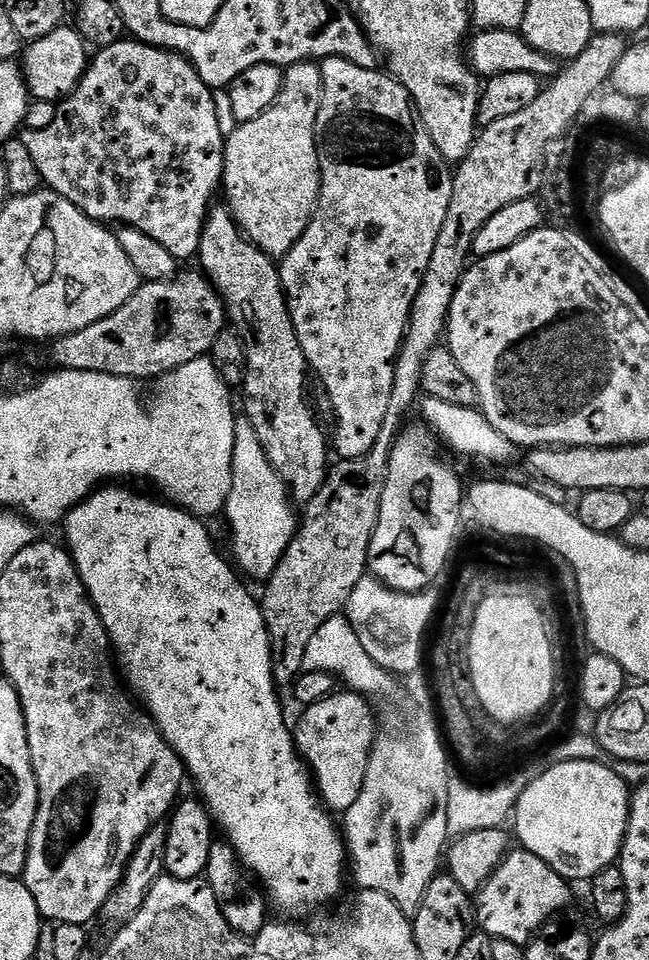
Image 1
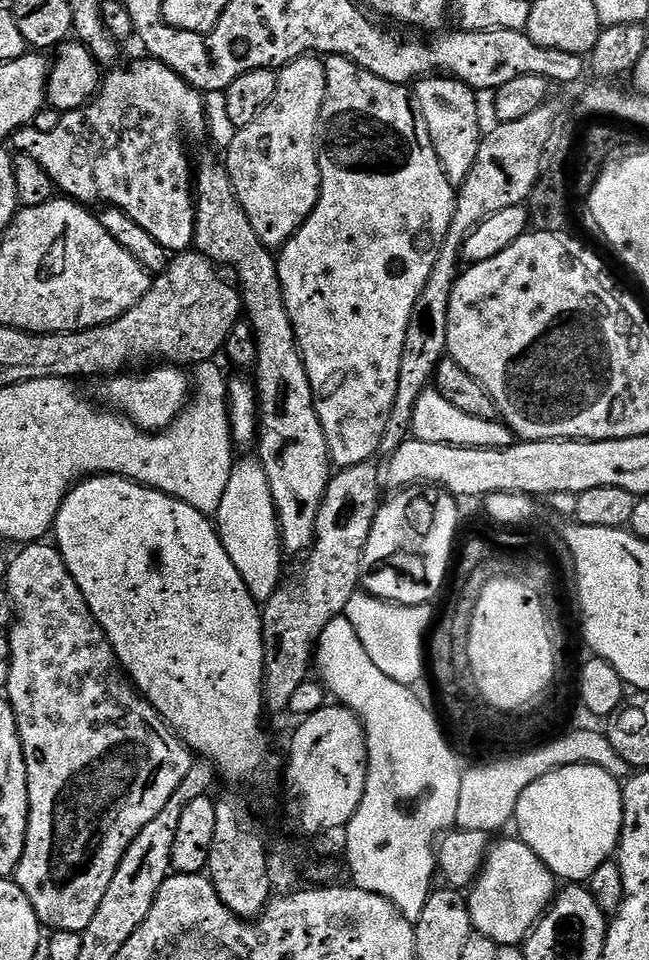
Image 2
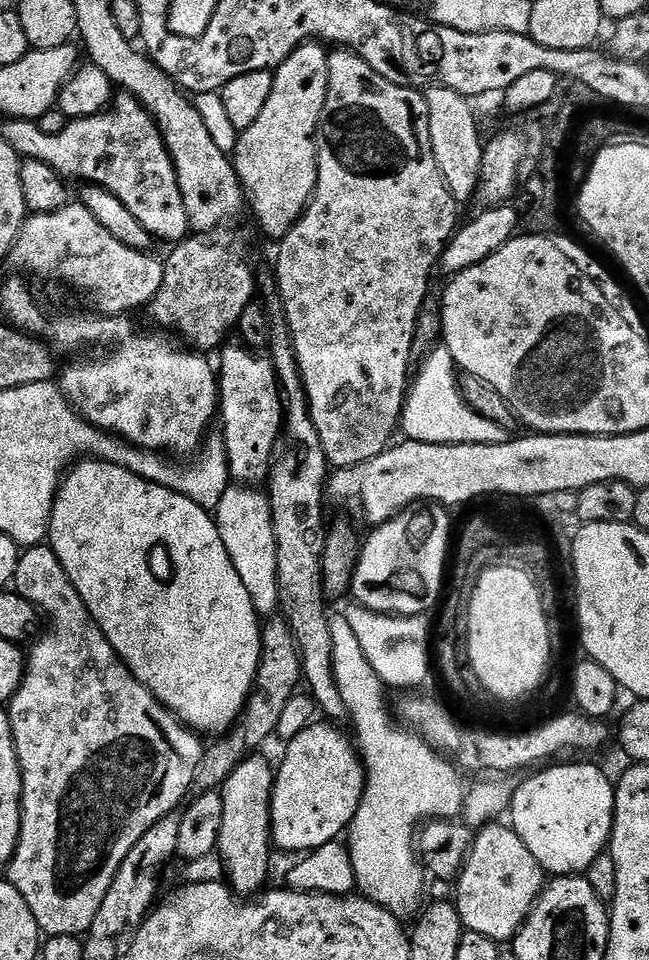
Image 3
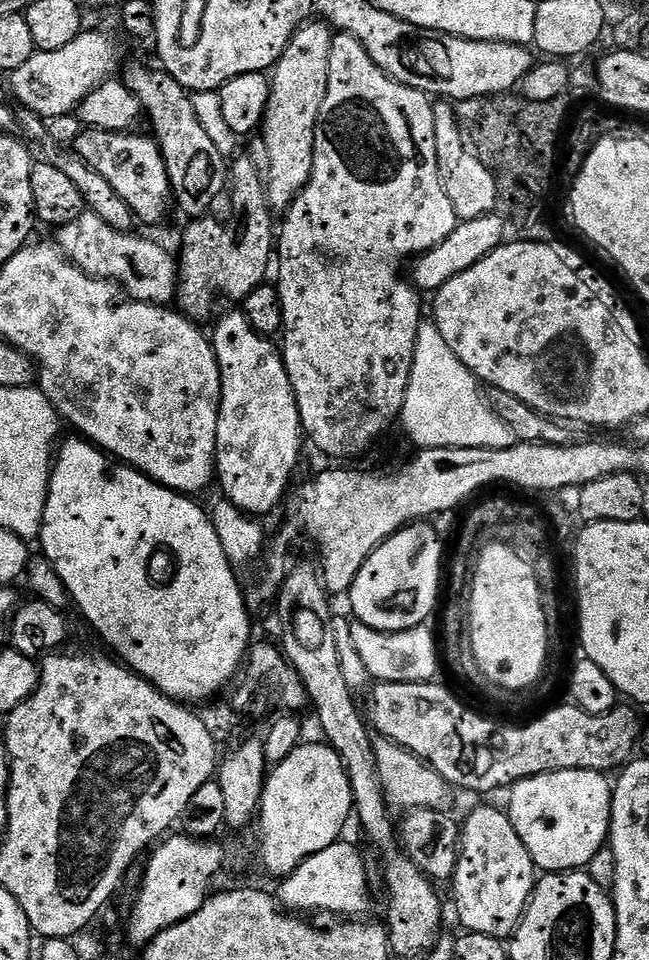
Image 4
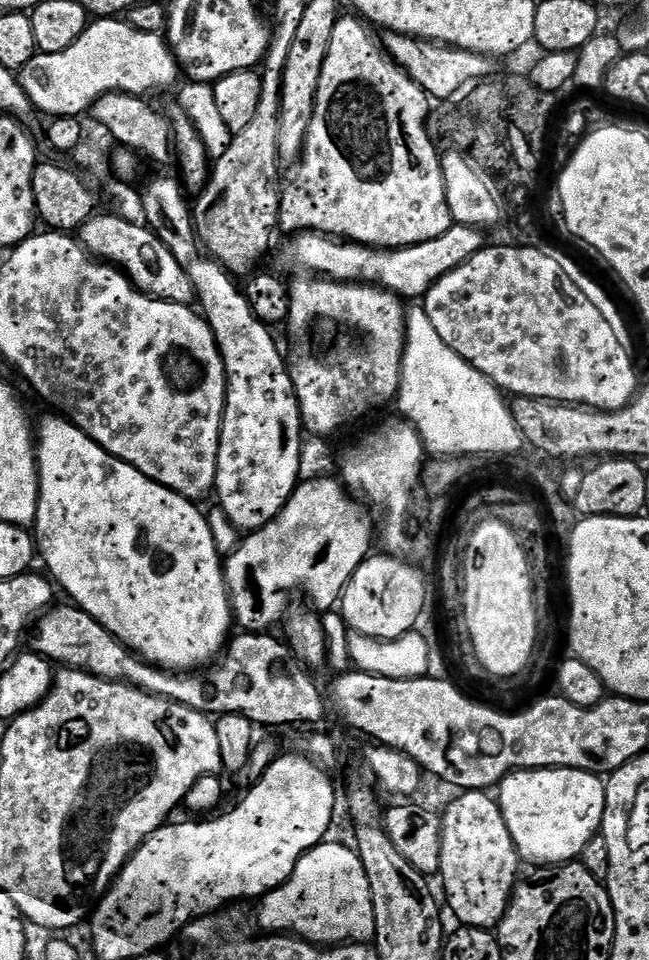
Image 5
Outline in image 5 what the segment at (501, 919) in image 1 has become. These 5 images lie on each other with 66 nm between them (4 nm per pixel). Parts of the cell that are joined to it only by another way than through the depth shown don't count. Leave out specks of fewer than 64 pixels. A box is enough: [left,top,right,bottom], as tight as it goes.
[439,790,522,929]

